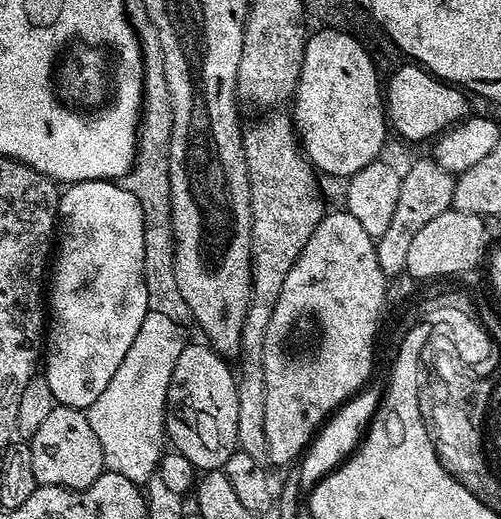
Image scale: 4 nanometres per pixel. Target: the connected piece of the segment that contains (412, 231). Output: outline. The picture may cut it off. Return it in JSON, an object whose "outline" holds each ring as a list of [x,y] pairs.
{"outline":[[[426,156],[419,162],[411,164],[402,174],[400,197],[396,199],[396,212],[392,212],[392,220],[388,224],[384,236],[376,240],[376,256],[380,260],[380,268],[388,276],[403,273],[408,264],[408,247],[412,245],[416,232],[428,224],[428,220],[436,220],[440,212],[451,209],[454,204],[455,175],[448,173],[433,157]]]}

